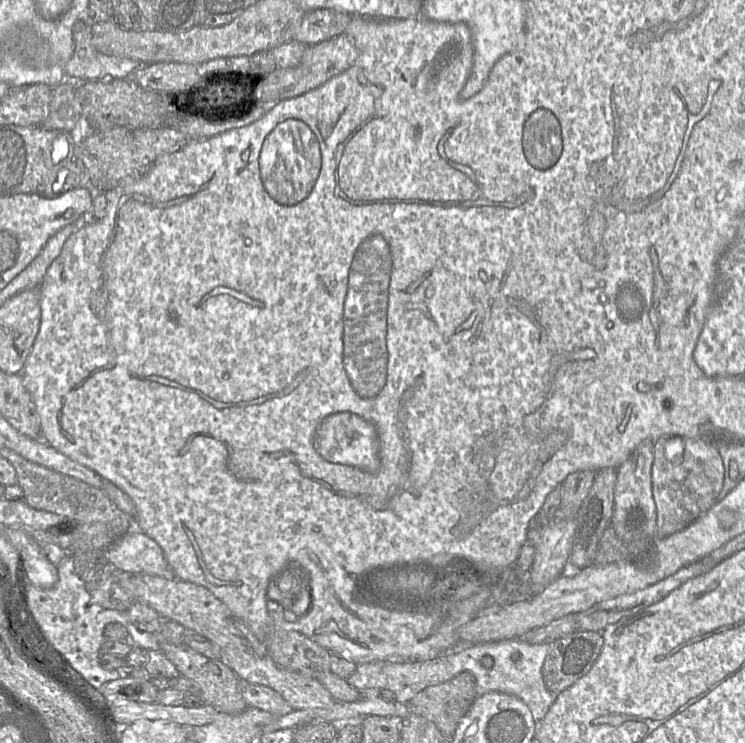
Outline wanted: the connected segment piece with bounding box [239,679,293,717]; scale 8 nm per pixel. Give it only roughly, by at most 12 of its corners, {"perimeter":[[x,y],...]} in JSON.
{"perimeter":[[239,679],[248,707],[280,717],[293,709],[275,690]]}

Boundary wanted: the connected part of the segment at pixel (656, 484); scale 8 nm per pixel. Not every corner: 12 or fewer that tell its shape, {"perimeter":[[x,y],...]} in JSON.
{"perimeter":[[703,439],[654,441],[656,538],[718,502],[724,466]]}

